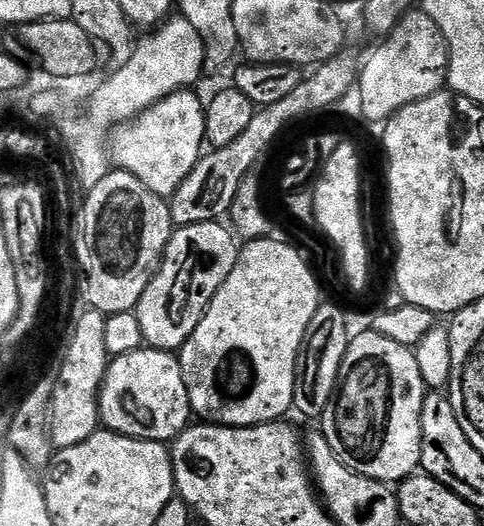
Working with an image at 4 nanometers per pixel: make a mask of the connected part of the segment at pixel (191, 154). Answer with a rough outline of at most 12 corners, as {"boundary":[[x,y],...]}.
{"boundary":[[191,88],[115,126],[110,161],[164,200],[205,150]]}

